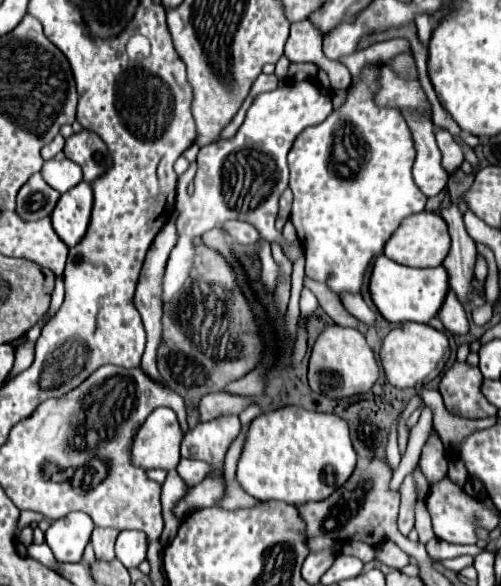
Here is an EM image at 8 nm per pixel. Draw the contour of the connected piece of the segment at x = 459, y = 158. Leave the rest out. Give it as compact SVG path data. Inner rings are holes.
M439 131L437 133L437 145L441 149L441 165L445 167L445 171L451 175L451 173L457 173L461 169L461 163L465 159L465 151L463 147L451 137L451 133L445 133L445 131Z

